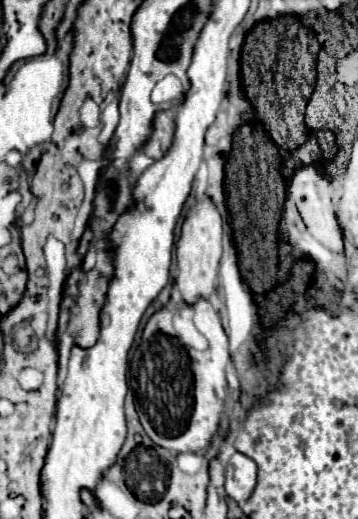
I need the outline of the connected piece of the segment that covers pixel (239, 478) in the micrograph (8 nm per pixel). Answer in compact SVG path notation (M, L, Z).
M235 451L229 461L227 461L227 471L225 471L225 491L227 495L241 503L245 501L251 491L255 489L257 483L257 465L253 459L247 455Z

